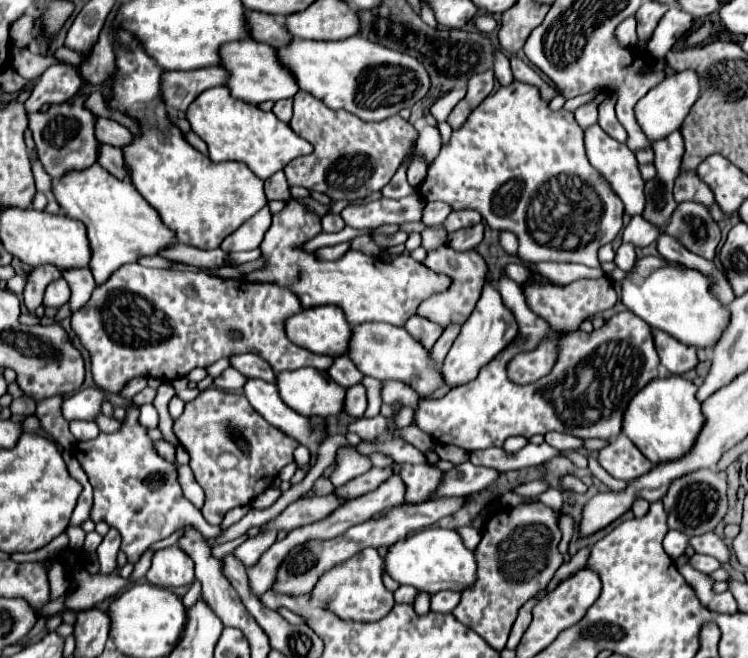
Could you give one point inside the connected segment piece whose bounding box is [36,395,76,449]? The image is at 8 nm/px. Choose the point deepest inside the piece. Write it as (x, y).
(48, 411)

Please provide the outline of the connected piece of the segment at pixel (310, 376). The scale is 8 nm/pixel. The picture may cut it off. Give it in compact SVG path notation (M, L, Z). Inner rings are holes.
M302 367L298 371L276 373L276 385L288 407L302 415L330 417L344 411L346 389L340 387L328 373Z

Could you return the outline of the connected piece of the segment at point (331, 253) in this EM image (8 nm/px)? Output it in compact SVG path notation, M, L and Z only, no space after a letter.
M338 243L338 245L332 245L332 247L320 247L320 249L316 249L314 255L320 261L334 261L334 259L340 259L348 249L350 249L348 243Z

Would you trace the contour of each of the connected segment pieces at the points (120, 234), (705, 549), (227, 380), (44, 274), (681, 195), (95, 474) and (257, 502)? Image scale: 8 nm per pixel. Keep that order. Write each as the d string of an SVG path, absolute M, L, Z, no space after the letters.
M98 163L86 171L70 171L70 175L54 183L52 193L66 215L82 221L88 229L90 247L94 251L90 271L96 283L104 283L126 263L136 263L146 255L160 255L176 241L176 233L162 223L158 211L128 181L114 179L114 175L98 167Z
M706 533L700 537L692 537L690 545L694 547L696 553L704 553L704 555L712 555L716 557L720 563L728 563L732 557L730 547L724 543L722 537L718 537L716 533Z
M232 367L226 369L220 377L214 379L214 387L224 389L224 391L242 391L244 383L246 383L246 377L240 371L232 369Z
M36 267L32 269L32 273L26 279L26 287L22 291L24 297L24 305L34 311L36 307L42 305L42 297L44 297L44 289L48 287L48 283L56 281L62 277L62 271L58 271L58 267Z
M694 173L678 175L676 177L676 183L674 183L674 201L676 203L694 201L694 203L702 203L706 209L710 209L716 203L714 193L710 191L710 187L706 187L706 183L702 183Z
M128 407L128 417L122 423L122 429L118 433L100 433L96 439L92 441L80 441L76 445L76 459L80 461L82 469L86 471L90 485L94 487L94 507L92 507L92 515L90 519L94 523L108 523L110 527L118 529L122 535L122 551L128 557L128 563L136 563L140 559L140 555L156 541L172 535L174 531L178 531L184 525L194 525L206 539L216 539L220 537L222 529L208 525L202 519L202 513L188 503L182 497L180 485L176 481L176 467L172 463L168 463L166 459L158 457L152 441L146 437L146 429L138 425L138 409L136 407Z
M270 487L270 489L266 489L262 495L258 495L258 497L252 501L252 507L254 507L254 509L266 509L266 507L270 507L278 497L280 497L280 491L274 489L274 487Z

